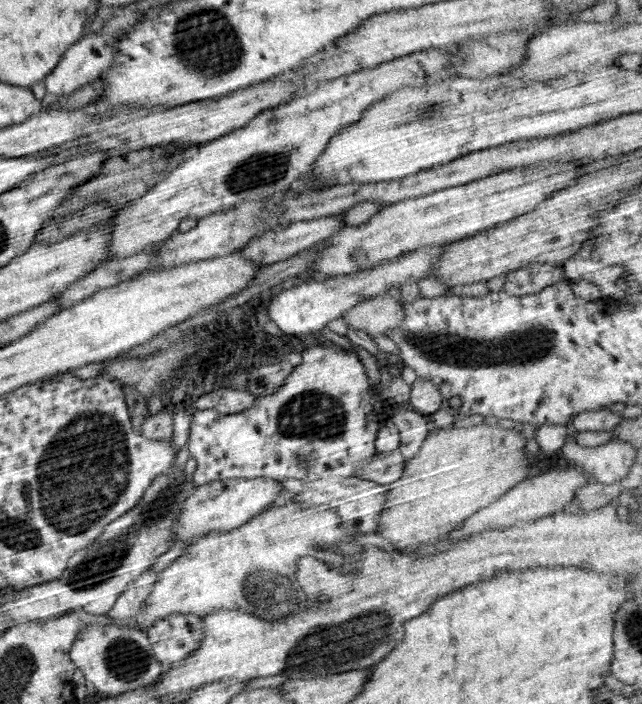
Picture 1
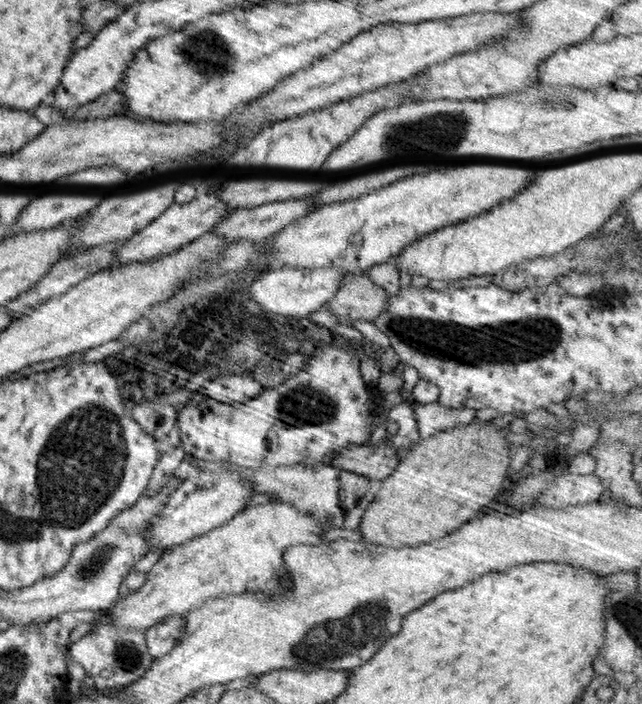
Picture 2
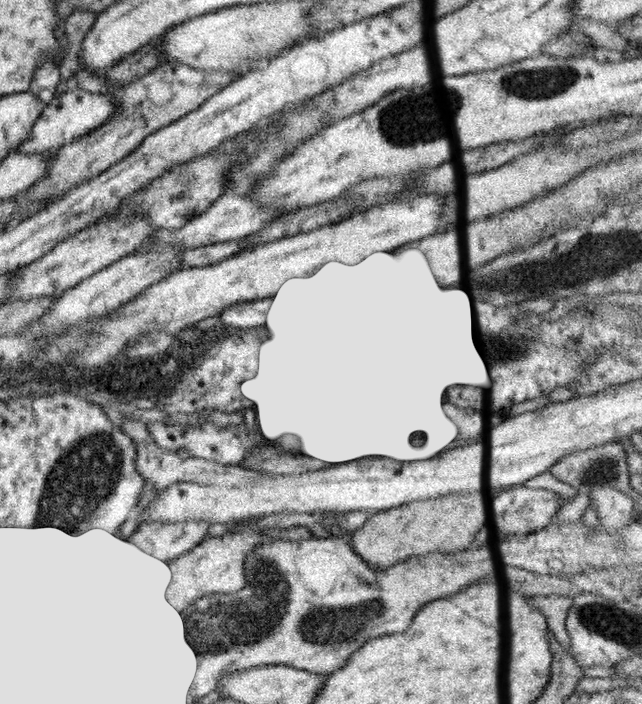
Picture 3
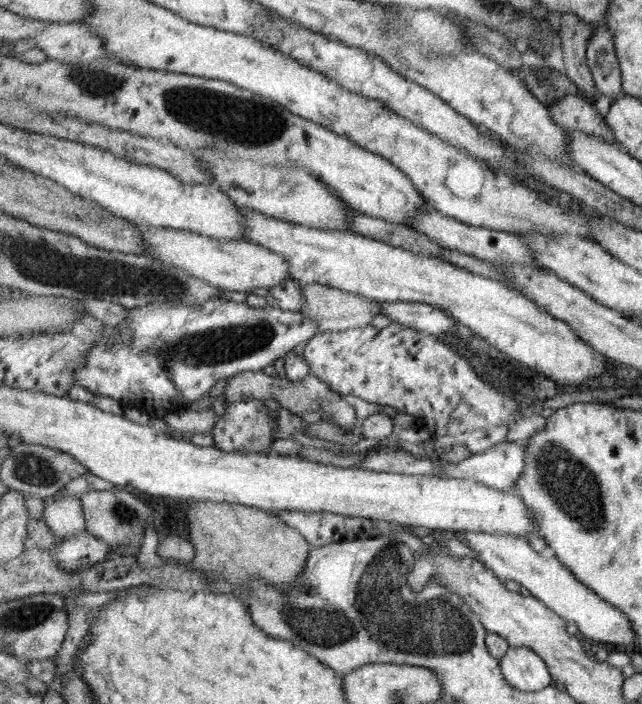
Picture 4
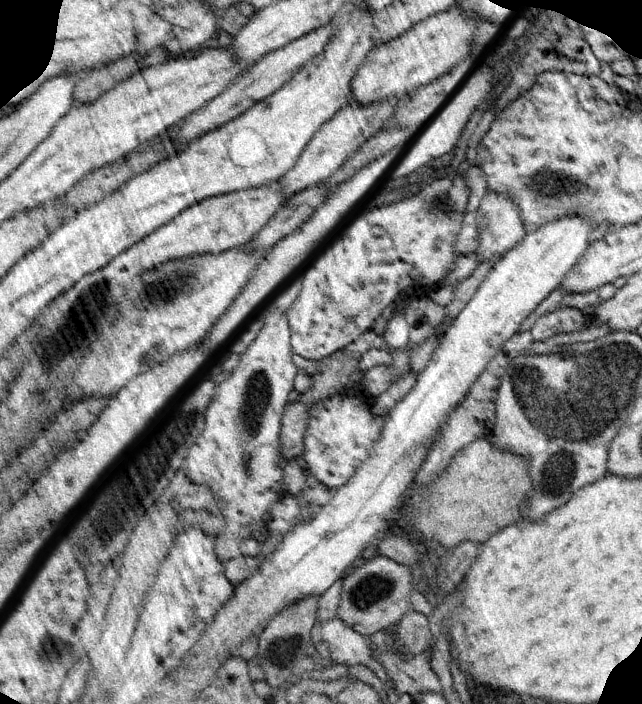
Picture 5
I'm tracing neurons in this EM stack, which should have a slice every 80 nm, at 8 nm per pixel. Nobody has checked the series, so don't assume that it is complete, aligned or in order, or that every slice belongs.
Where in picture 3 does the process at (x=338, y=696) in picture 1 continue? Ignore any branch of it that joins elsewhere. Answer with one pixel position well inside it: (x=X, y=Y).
(x=278, y=691)

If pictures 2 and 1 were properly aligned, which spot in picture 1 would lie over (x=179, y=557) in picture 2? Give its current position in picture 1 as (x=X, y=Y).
(x=180, y=564)

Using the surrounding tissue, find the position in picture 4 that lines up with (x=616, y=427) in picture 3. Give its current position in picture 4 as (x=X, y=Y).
(x=14, y=426)

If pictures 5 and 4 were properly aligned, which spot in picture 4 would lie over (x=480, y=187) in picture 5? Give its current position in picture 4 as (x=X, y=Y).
(x=539, y=430)

